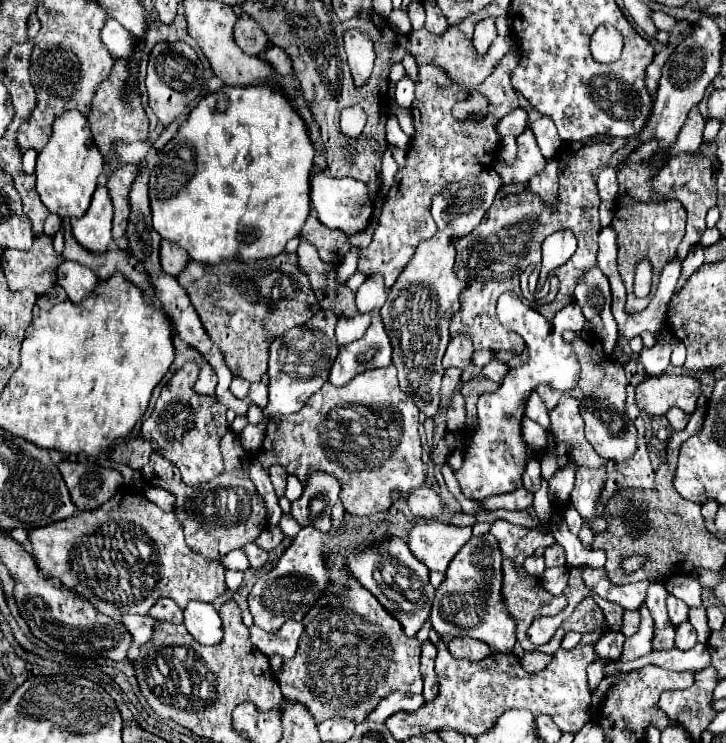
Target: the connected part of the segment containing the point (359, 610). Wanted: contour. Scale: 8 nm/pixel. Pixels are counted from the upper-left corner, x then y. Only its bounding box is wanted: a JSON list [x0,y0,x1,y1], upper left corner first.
[278,580,422,724]

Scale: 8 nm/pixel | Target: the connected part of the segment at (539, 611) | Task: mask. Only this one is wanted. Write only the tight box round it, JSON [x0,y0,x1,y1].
[502,560,566,650]

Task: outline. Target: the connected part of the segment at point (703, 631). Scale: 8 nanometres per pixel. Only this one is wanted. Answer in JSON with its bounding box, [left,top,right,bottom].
[690,606,710,644]

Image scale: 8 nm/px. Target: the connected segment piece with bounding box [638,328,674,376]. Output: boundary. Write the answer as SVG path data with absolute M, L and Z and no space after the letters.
M662 328L662 332L664 332L662 342L658 342L656 346L652 346L648 350L642 350L638 354L638 360L644 366L648 376L660 376L670 366L670 352L672 352L672 338L674 336L666 328Z

